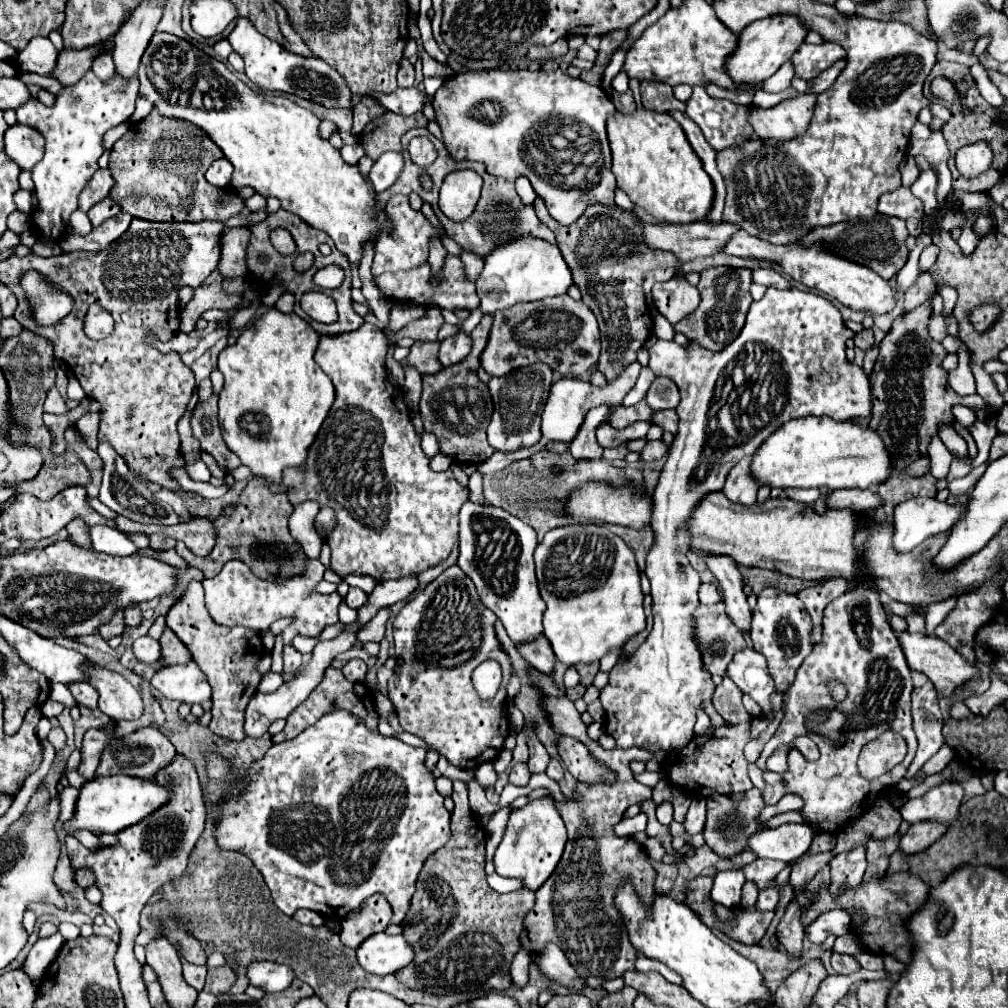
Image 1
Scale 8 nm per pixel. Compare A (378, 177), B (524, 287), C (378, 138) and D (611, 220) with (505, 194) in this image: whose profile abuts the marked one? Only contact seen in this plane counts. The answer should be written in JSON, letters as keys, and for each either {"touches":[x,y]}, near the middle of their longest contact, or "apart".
{"A":{"touches":[397,177]},"B":{"touches":[518,239]},"C":{"touches":[406,132]},"D":{"touches":[544,224]}}

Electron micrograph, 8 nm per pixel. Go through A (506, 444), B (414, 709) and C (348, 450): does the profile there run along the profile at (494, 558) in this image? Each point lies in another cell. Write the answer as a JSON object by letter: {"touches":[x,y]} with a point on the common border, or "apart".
{"A":"apart","B":{"touches":[477,591]},"C":{"touches":[458,519]}}

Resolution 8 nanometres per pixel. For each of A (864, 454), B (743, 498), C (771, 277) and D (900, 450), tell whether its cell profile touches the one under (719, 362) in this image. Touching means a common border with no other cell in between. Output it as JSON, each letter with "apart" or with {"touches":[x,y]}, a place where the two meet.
{"A":{"touches":[799,418]},"B":{"touches":[733,467]},"C":{"touches":[778,288]},"D":{"touches":[871,399]}}

